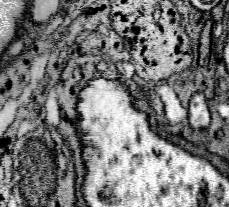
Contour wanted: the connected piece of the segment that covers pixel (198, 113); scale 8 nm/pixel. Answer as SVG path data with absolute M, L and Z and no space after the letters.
M194 93L188 107L188 119L192 129L206 129L210 125L210 109L204 93Z

